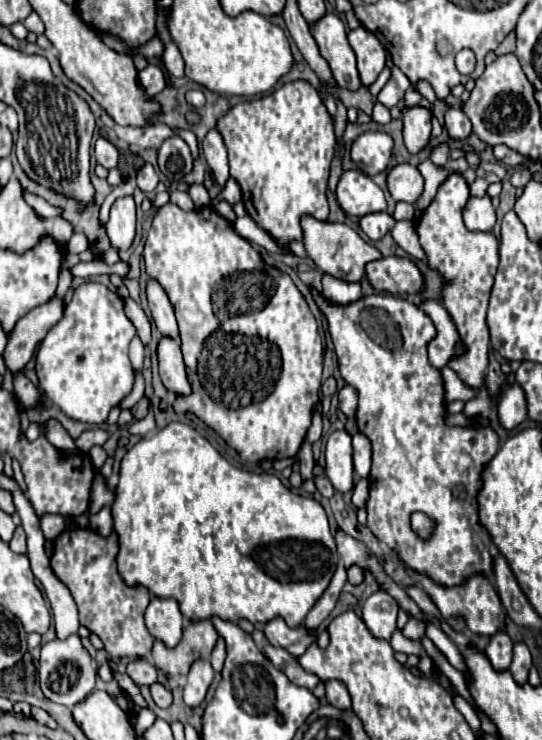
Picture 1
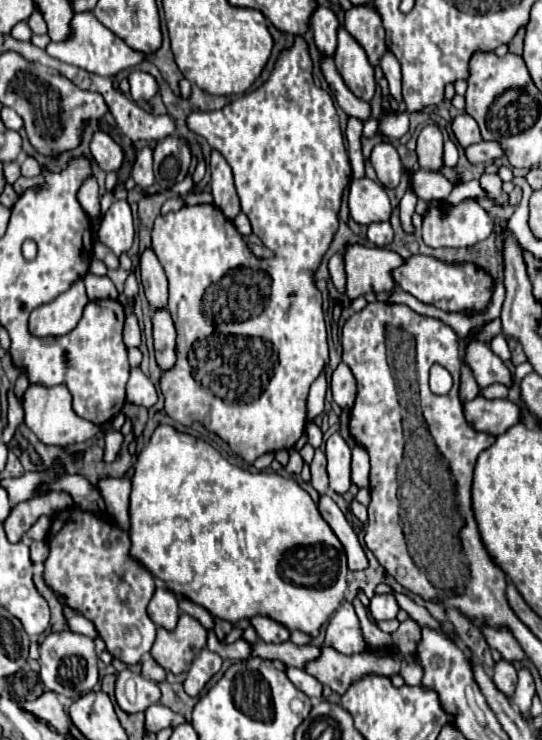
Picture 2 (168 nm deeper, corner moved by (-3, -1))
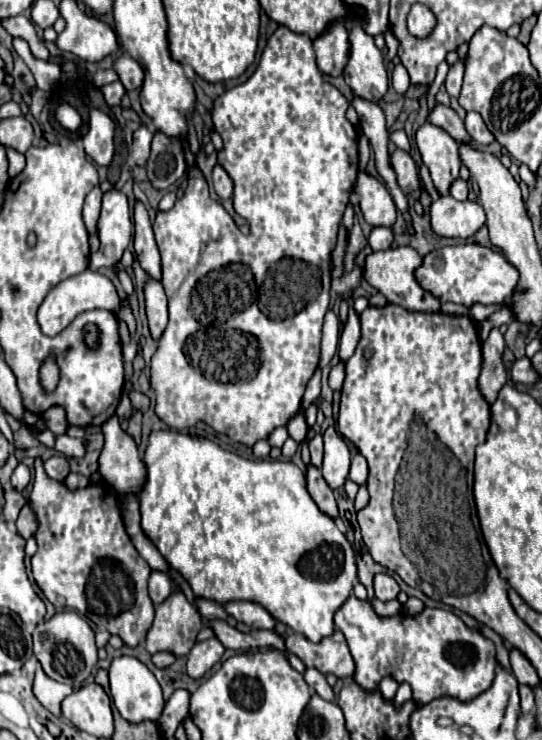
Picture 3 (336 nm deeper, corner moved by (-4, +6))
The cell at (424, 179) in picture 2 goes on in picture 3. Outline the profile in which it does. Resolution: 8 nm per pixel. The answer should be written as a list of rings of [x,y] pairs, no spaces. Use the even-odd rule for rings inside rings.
[[[458,177],[458,179],[454,179],[454,181],[452,181],[450,195],[452,195],[454,199],[460,199],[460,201],[468,197],[468,185],[466,185],[466,181],[464,181],[462,177]]]

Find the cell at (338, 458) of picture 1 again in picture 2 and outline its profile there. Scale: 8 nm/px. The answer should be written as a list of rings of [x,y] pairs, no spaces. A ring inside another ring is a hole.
[[[331,434],[325,442],[329,488],[337,494],[345,494],[351,486],[351,450],[341,434]]]

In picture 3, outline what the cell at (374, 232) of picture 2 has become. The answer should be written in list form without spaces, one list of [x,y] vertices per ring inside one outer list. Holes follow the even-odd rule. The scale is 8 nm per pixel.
[[[372,227],[368,243],[374,251],[378,251],[378,249],[388,249],[392,245],[392,239],[394,239],[394,233],[390,227]]]

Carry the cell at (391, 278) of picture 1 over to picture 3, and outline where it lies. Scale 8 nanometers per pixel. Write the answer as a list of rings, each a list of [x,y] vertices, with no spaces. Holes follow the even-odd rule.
[[[476,243],[430,251],[428,255],[424,255],[422,265],[414,271],[414,277],[422,289],[436,295],[436,299],[440,299],[442,303],[450,301],[466,307],[472,307],[476,303],[482,305],[502,303],[518,283],[518,271],[506,261],[502,253]]]

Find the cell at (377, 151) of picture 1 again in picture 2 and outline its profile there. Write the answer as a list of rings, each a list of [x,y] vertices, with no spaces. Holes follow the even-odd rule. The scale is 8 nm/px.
[[[387,142],[377,144],[373,148],[373,154],[371,154],[371,164],[373,164],[375,172],[377,172],[379,182],[385,188],[397,188],[399,186],[401,160],[399,160],[397,150],[391,144],[387,144]]]

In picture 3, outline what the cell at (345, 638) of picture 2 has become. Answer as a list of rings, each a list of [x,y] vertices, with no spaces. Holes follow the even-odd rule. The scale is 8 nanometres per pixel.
[[[350,595],[334,615],[334,625],[344,633],[350,653],[356,663],[354,681],[376,691],[382,677],[392,675],[398,683],[410,683],[414,701],[418,705],[430,703],[444,695],[468,701],[484,693],[496,673],[494,643],[480,631],[470,631],[460,617],[446,609],[426,607],[420,615],[396,615],[378,617],[368,601],[360,601]]]

